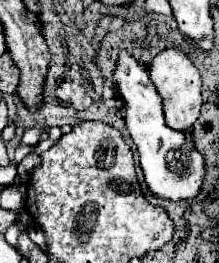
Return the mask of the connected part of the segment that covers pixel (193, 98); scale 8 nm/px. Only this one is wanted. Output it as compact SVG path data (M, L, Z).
M166 49L154 57L152 65L148 67L148 73L150 73L150 79L156 85L160 97L164 99L164 115L166 115L168 127L182 131L182 133L190 131L192 125L196 123L196 119L200 115L200 107L202 107L198 69L192 65L192 61L182 51Z

